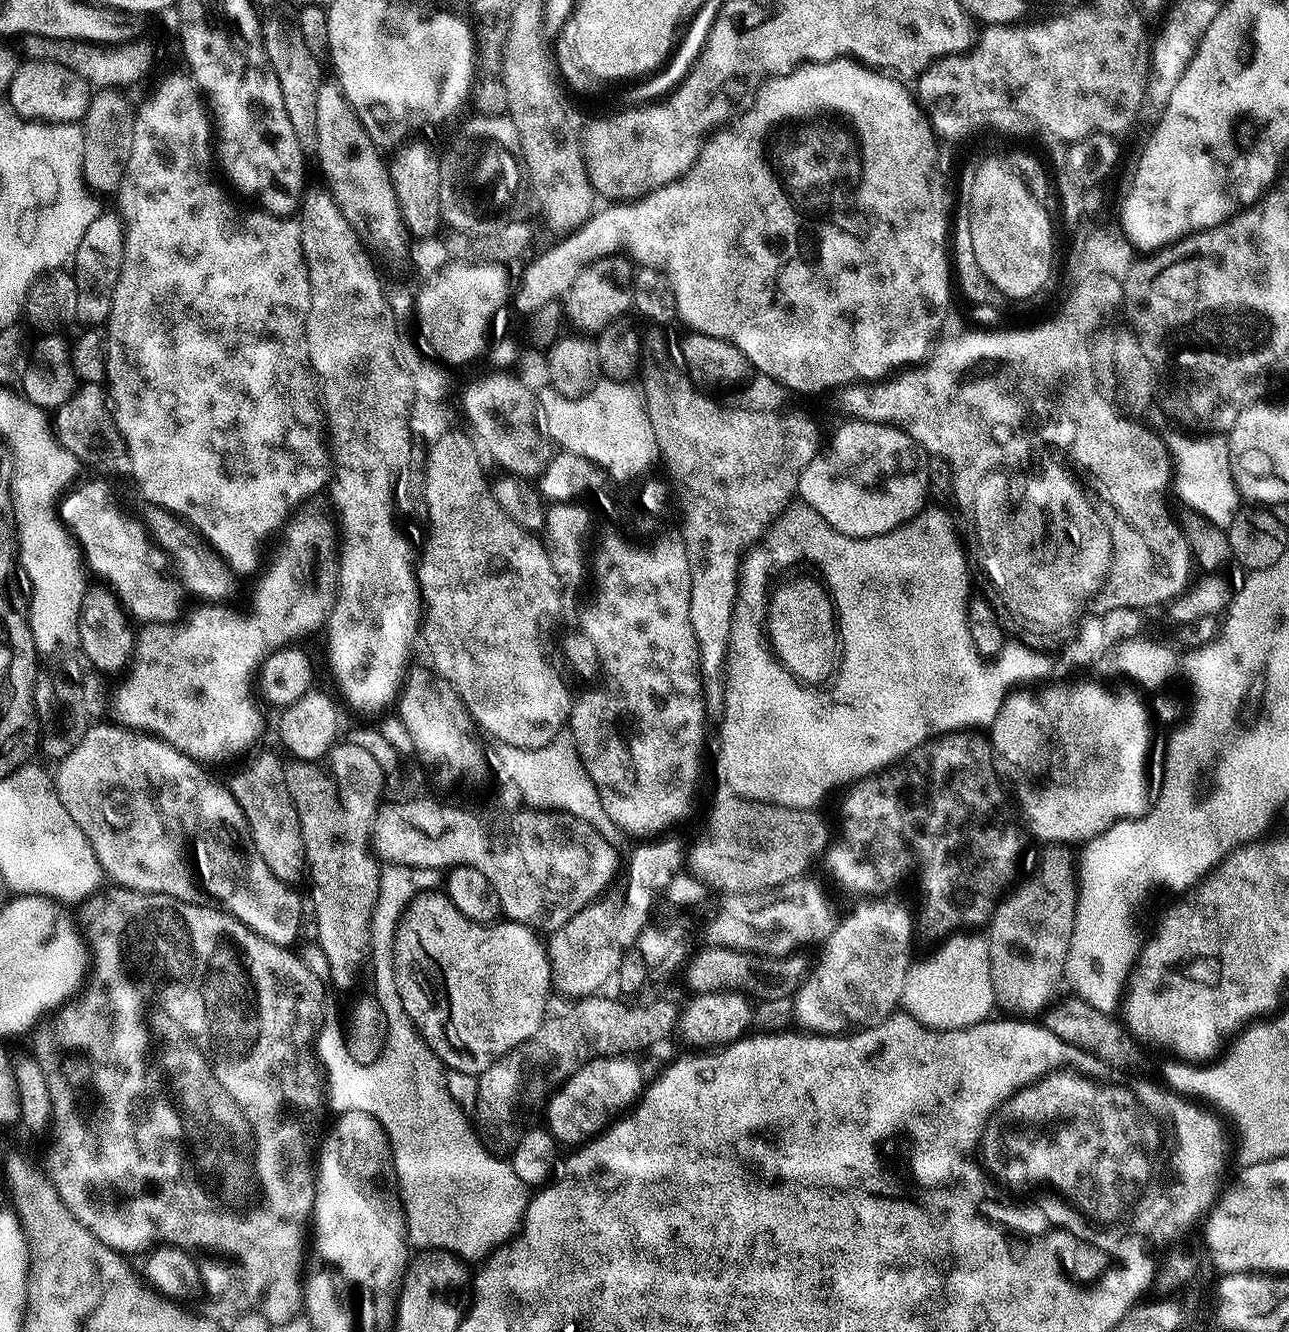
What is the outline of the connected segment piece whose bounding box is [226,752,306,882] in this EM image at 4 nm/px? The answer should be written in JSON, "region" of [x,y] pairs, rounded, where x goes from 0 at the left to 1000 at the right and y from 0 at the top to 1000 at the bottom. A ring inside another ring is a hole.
{"region":[[[202,565],[199,568],[193,567],[189,577],[186,577],[178,586],[175,591],[180,594],[185,605],[189,609],[192,624],[196,625],[196,634],[203,641],[203,647],[216,660],[230,662],[237,655],[234,623],[231,617],[231,608],[225,599],[220,580],[221,571],[216,571],[211,565]]]}

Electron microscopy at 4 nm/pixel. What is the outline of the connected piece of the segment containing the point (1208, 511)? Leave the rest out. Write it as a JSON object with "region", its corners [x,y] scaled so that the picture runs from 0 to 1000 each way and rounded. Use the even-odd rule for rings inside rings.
{"region":[[[931,326],[924,330],[919,327],[911,333],[911,369],[932,390],[949,398],[955,396],[964,381],[962,366],[959,363],[953,331],[946,326]]]}

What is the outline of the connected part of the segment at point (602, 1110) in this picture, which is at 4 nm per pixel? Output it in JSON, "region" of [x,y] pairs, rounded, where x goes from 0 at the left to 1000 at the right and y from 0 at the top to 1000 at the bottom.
{"region":[[[472,791],[458,796],[424,824],[426,826],[424,846],[435,860],[452,859],[454,856],[471,847],[479,836],[493,830],[500,816],[501,810],[500,811],[496,800],[490,796],[493,795],[485,794],[481,791]]]}

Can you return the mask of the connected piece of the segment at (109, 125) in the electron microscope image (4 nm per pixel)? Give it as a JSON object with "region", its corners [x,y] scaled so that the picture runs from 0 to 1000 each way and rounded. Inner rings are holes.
{"region":[[[76,71],[71,74],[67,86],[64,92],[64,105],[64,134],[69,143],[74,146],[89,146],[96,134],[97,126],[103,110],[102,82],[96,75],[81,75],[81,71]]]}

